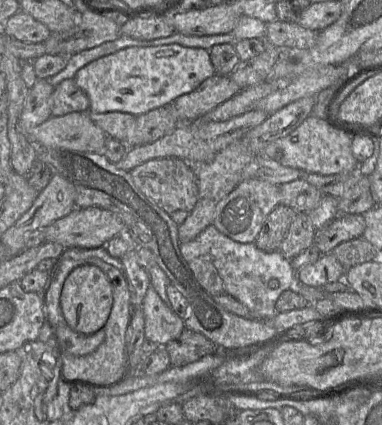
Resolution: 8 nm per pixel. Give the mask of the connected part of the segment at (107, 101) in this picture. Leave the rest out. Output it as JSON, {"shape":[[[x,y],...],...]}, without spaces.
{"shape":[[[172,43],[121,49],[79,69],[74,81],[88,96],[89,111],[118,111],[138,116],[171,104],[179,96],[196,89],[215,73],[209,50]]]}

